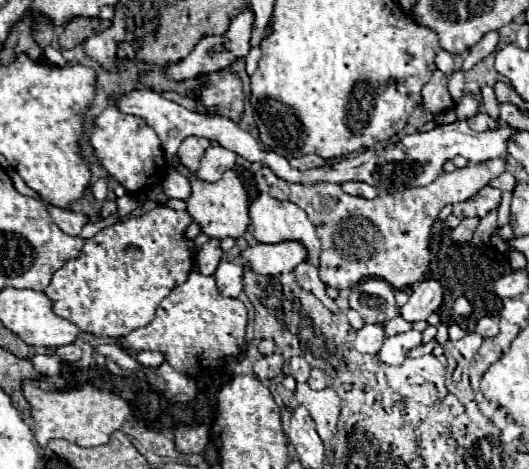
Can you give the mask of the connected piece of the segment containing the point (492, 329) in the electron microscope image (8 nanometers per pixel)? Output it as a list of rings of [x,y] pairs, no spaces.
[[[485,316],[477,322],[477,334],[481,334],[483,338],[493,338],[499,334],[499,324],[495,318],[491,316]]]

